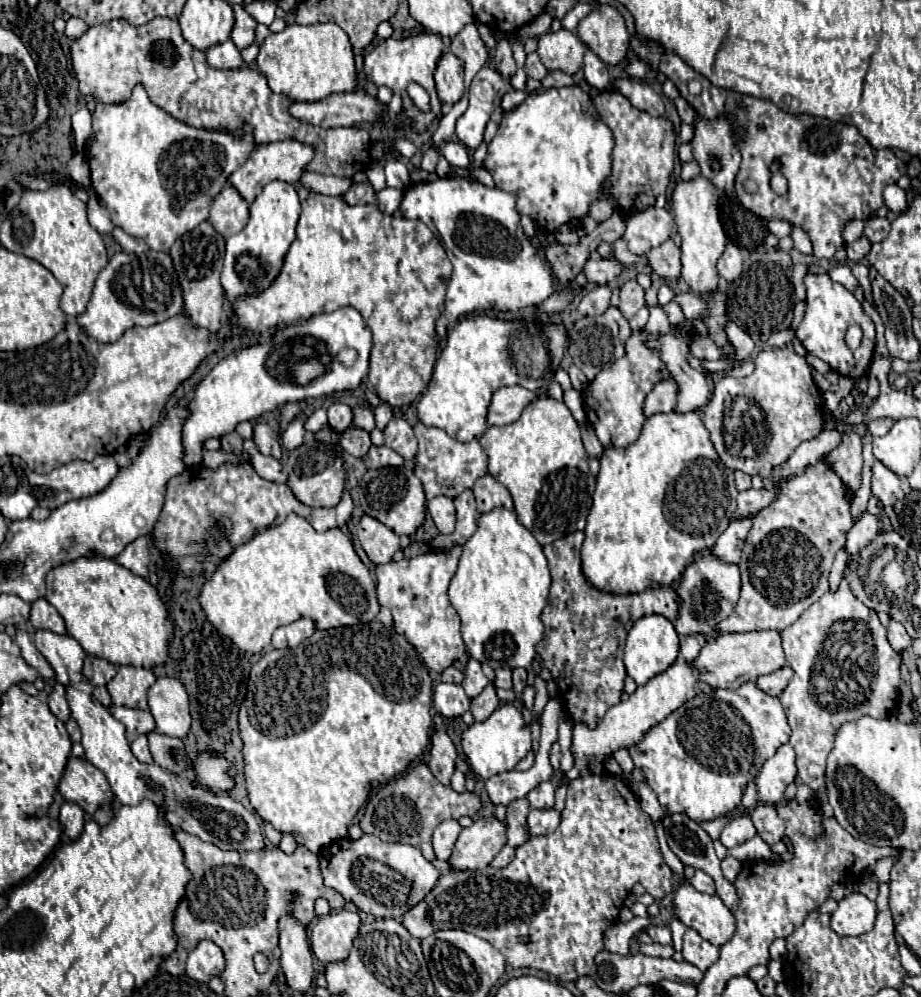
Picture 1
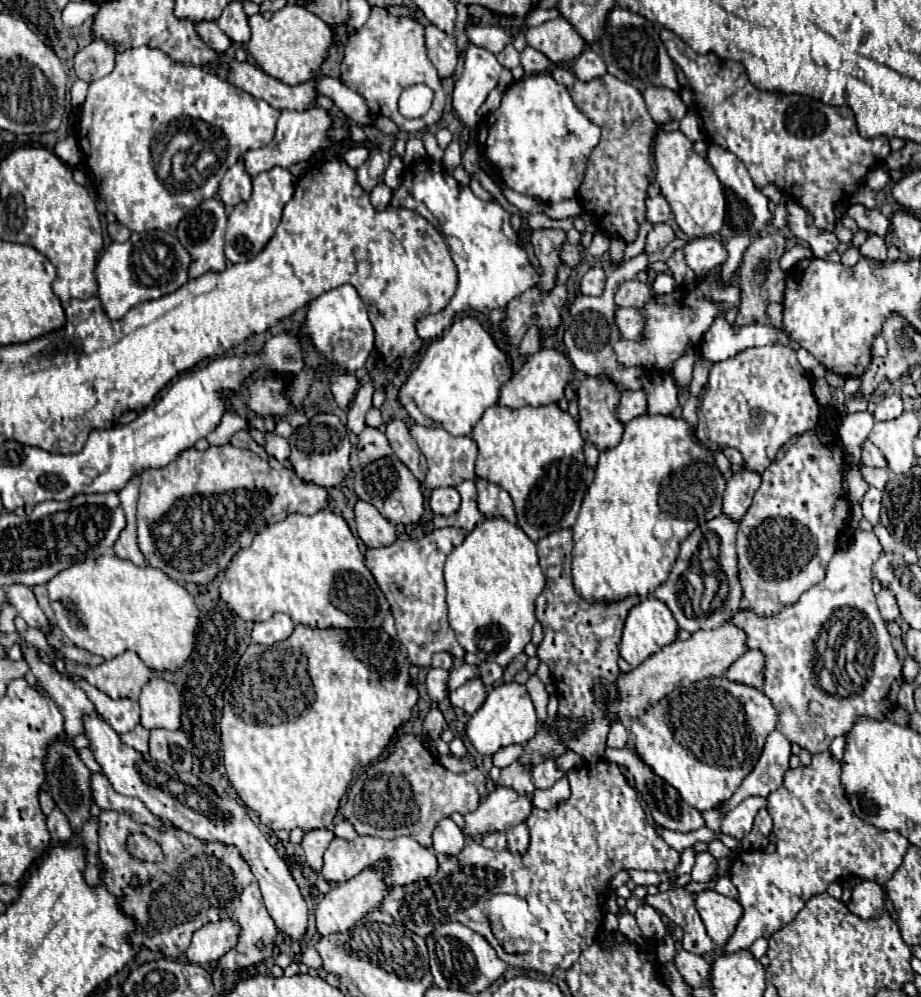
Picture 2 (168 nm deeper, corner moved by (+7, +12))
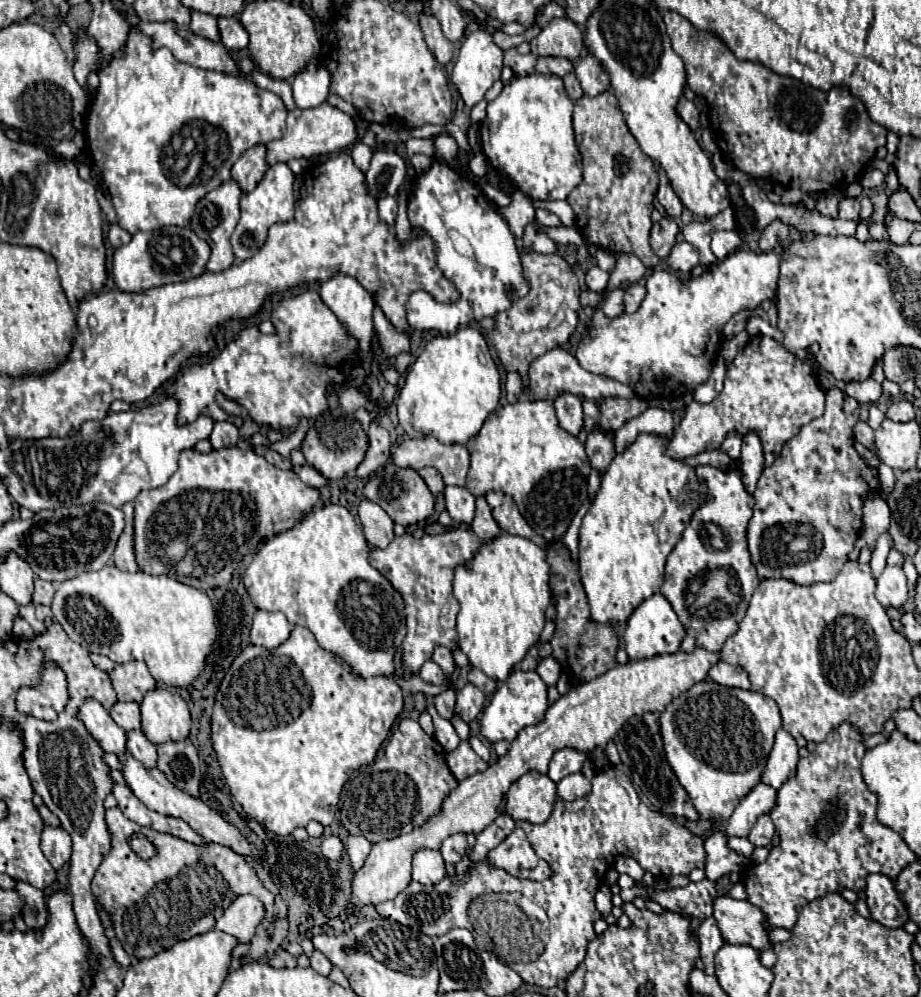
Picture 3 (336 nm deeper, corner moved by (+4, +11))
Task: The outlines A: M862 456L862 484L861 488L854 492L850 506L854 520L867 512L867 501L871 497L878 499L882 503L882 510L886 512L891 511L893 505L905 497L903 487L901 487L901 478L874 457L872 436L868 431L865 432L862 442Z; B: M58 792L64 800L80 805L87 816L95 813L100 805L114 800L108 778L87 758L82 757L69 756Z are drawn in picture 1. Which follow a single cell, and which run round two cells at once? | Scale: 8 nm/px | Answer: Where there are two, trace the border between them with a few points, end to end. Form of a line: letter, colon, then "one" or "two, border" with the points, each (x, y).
A: two, border (876, 460), (872, 464), (870, 478), (870, 492), (873, 496)
B: one

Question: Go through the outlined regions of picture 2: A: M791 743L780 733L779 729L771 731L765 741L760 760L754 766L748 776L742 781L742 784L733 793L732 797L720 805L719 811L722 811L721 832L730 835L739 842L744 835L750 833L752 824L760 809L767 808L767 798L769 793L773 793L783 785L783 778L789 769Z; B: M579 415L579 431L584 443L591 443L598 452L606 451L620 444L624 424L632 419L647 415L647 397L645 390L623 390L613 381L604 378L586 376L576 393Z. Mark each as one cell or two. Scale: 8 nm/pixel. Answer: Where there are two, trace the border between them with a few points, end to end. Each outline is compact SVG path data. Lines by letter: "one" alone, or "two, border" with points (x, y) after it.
A: two, border (766, 798), (757, 795), (747, 796), (722, 818)
B: two, border (624, 390), (619, 397), (614, 412), (614, 415), (623, 424)

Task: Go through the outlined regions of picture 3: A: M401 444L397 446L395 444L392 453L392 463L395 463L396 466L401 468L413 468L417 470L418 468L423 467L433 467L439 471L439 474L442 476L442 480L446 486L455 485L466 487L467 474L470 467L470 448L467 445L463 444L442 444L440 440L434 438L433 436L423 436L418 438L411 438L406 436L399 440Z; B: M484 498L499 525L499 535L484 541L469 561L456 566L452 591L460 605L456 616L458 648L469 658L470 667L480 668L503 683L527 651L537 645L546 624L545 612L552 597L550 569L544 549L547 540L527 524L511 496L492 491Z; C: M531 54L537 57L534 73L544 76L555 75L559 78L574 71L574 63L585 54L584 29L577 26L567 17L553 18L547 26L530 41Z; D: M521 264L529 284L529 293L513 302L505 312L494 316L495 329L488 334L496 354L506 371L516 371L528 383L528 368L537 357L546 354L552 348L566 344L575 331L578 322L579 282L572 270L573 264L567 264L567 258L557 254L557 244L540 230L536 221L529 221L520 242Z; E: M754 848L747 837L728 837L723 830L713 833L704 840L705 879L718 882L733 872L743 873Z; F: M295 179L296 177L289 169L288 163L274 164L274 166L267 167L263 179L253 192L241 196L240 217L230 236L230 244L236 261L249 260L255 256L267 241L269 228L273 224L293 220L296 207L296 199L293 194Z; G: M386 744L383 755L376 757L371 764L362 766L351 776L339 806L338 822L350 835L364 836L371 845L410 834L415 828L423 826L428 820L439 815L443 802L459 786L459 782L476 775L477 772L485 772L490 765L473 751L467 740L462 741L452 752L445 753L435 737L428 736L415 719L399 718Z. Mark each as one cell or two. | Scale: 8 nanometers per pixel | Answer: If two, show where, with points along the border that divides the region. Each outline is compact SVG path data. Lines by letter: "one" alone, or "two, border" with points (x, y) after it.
A: one
B: two, border (500, 531), (526, 537), (543, 548)
C: two, border (537, 57), (547, 55), (559, 56), (565, 57), (573, 63)
D: two, border (523, 250), (534, 250), (539, 253), (556, 253)
E: two, border (728, 837), (725, 840), (726, 844), (737, 853), (747, 857)
F: one
G: two, border (446, 753), (445, 763), (450, 773), (458, 782)

